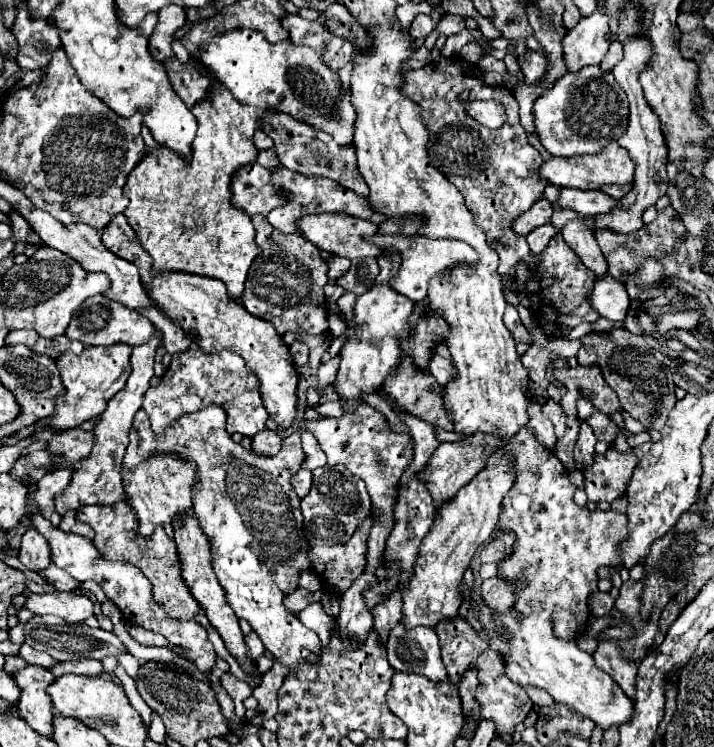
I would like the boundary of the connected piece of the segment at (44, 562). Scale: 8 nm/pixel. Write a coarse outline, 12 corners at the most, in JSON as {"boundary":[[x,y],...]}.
{"boundary":[[34,528],[22,536],[18,558],[30,570],[50,566],[50,548]]}

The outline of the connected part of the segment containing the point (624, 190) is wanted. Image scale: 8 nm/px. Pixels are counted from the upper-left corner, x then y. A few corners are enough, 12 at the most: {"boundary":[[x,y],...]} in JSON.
{"boundary":[[604,185],[601,190],[620,200],[632,188],[627,185]]}

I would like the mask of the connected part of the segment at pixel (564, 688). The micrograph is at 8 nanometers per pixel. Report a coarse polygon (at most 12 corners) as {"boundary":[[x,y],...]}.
{"boundary":[[472,602],[488,648],[520,686],[602,730],[634,704],[548,612]]}

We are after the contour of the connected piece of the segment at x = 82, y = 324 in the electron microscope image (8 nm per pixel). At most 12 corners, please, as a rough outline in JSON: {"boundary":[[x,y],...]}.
{"boundary":[[104,296],[74,312],[64,336],[84,346],[138,346],[156,326]]}

